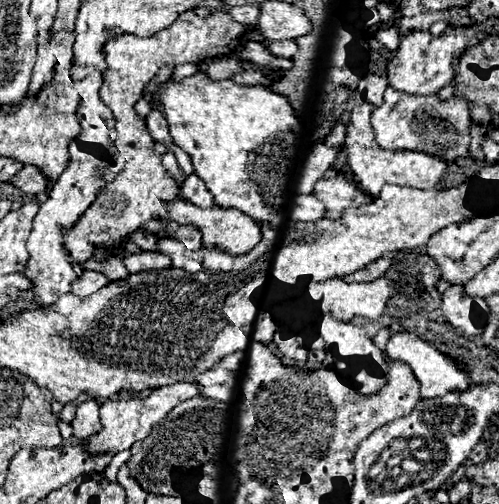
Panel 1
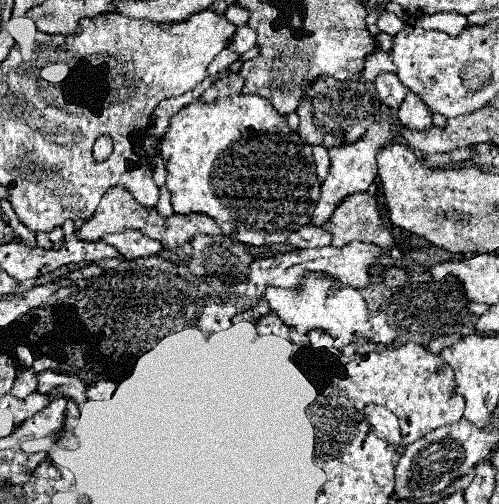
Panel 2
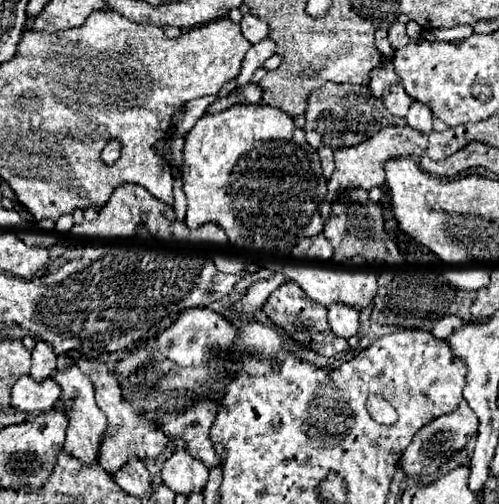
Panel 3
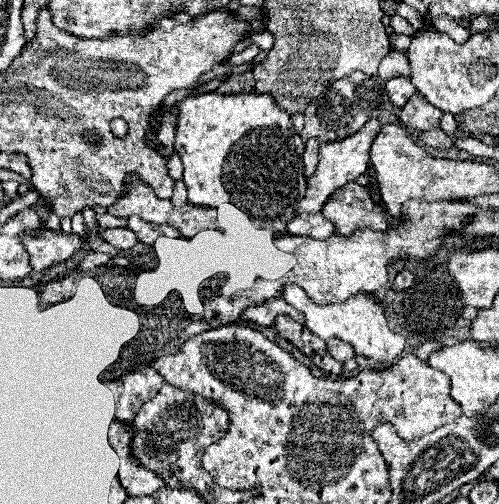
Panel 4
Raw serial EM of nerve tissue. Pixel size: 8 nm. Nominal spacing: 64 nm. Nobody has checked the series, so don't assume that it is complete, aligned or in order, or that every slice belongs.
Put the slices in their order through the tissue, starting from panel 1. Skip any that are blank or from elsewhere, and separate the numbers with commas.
1, 4, 2, 3

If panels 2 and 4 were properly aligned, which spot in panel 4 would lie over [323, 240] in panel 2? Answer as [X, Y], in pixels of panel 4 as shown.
[321, 229]

